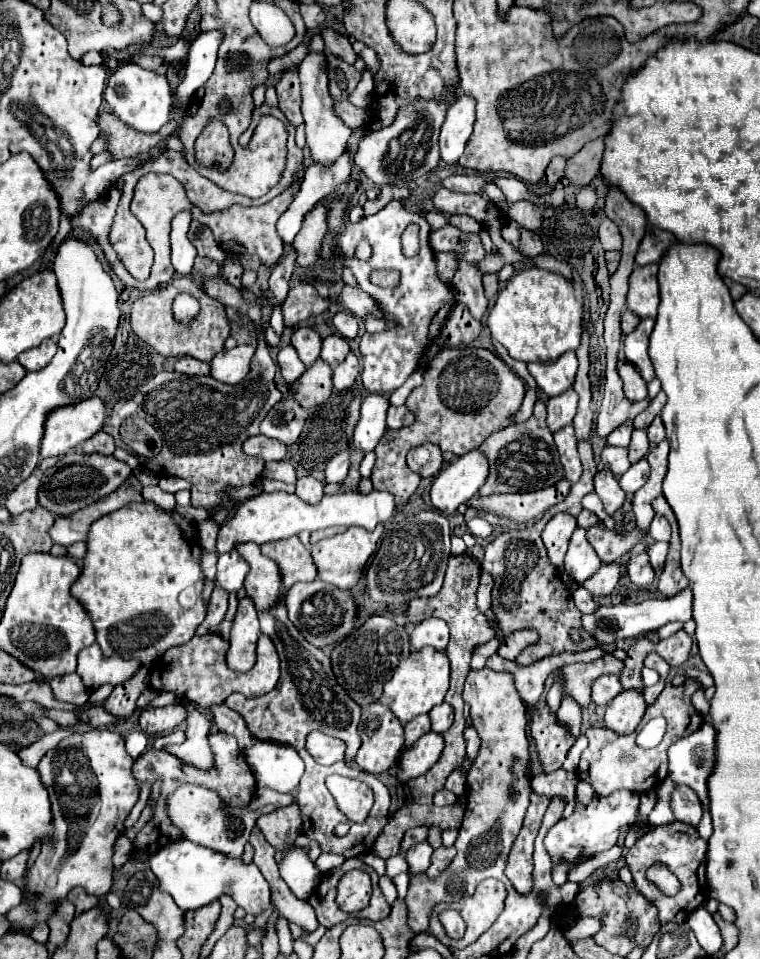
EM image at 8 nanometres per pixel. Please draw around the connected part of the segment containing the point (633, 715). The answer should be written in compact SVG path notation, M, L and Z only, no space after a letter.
M623 690L605 710L605 724L617 734L631 734L645 714L645 700L641 690Z

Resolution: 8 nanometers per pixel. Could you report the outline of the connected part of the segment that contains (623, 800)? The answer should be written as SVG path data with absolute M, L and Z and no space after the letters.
M617 790L607 798L595 796L585 806L585 812L583 808L581 810L577 808L567 820L559 820L545 836L545 846L551 854L553 866L557 862L581 862L597 852L609 850L617 842L619 830L623 826L631 826L637 820L637 808L639 808L639 794L629 790Z

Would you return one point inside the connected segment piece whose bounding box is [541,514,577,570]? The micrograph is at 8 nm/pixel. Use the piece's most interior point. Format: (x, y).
(556, 535)

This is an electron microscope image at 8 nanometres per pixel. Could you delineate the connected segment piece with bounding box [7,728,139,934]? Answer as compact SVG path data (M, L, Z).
M99 728L71 734L41 758L39 774L51 800L53 834L51 840L41 842L41 854L29 870L27 888L37 898L37 910L29 912L25 902L13 908L7 914L13 932L29 934L33 922L47 922L53 904L75 886L85 888L95 898L103 898L109 892L113 880L113 842L123 830L123 820L139 800L131 766L133 758L125 752L124 738Z

